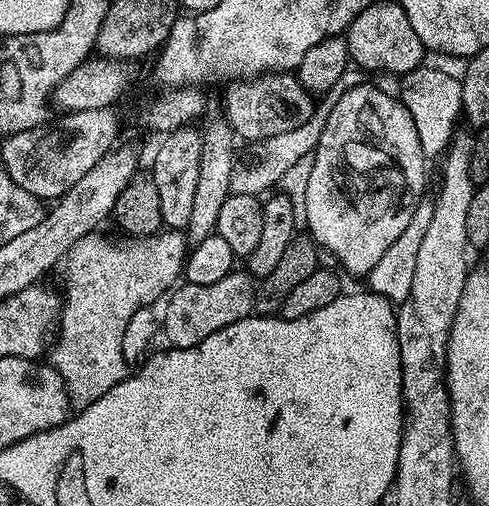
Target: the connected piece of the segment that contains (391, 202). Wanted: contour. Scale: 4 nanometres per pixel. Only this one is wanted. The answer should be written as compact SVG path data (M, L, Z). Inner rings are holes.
M362 83L356 85L354 89L345 90L342 97L333 101L333 110L329 113L329 118L325 124L323 135L319 139L317 148L312 154L311 162L313 166L309 169L309 178L305 181L305 209L303 205L303 221L309 224L307 230L308 236L320 248L331 251L331 255L335 255L338 266L355 276L364 278L375 267L375 263L379 263L379 259L383 259L383 254L387 252L387 247L391 247L391 243L395 243L395 239L399 239L399 234L407 228L407 223L411 220L411 215L415 211L415 207L423 199L421 193L425 189L425 164L427 158L420 147L419 134L415 129L415 123L412 122L412 115L408 113L407 107L396 96L393 97L389 93L384 93L381 89L376 89L373 85Z

